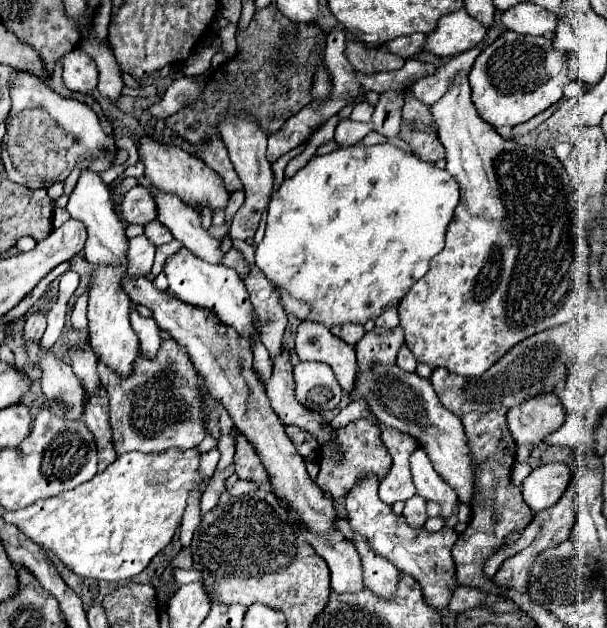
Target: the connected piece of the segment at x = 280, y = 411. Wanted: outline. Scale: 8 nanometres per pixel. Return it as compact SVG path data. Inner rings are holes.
M288 352L274 360L274 372L270 382L266 384L266 394L270 398L272 410L278 414L282 424L292 424L308 430L312 436L318 438L320 444L328 444L334 440L334 430L324 426L324 418L316 412L310 412L294 400L294 382L292 382L292 364L288 360Z

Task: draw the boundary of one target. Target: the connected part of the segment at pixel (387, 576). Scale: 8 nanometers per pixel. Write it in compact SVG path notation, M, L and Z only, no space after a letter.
M354 536L354 542L356 542L356 550L362 558L366 588L370 588L376 596L380 596L384 600L390 600L398 588L398 578L400 578L398 568L394 568L394 564L390 564L382 556L376 556L374 552L370 552L368 544L362 540L362 536Z

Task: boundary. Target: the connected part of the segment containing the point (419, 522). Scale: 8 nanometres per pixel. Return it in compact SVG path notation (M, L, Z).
M412 496L408 502L406 502L406 508L404 508L404 518L406 522L412 526L412 528L422 528L424 522L426 522L426 500L422 496Z

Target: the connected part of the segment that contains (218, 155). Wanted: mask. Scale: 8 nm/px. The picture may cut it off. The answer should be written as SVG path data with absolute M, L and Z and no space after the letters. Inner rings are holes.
M220 135L213 136L212 140L205 144L202 153L201 159L214 170L220 174L220 178L224 180L224 186L228 192L234 192L234 190L242 190L242 184L232 168L232 162L228 158L228 152L223 141L220 138Z

